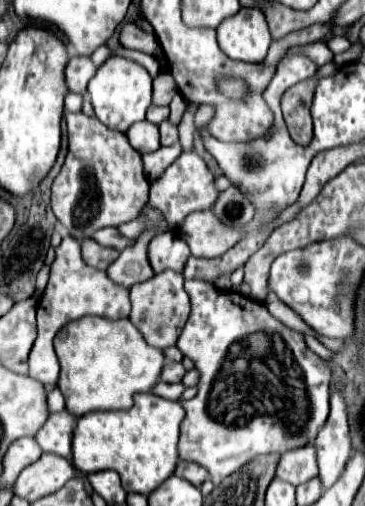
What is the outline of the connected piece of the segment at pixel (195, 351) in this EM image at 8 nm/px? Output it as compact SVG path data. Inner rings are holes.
M197 278L187 280L185 290L191 298L191 316L179 336L177 348L195 362L201 378L197 396L181 402L187 414L181 422L179 456L205 466L217 486L223 478L241 470L257 456L281 456L289 450L313 444L329 416L331 370L327 362L307 348L299 332L273 318L265 304L249 302L247 296L233 290L217 290L211 282Z

